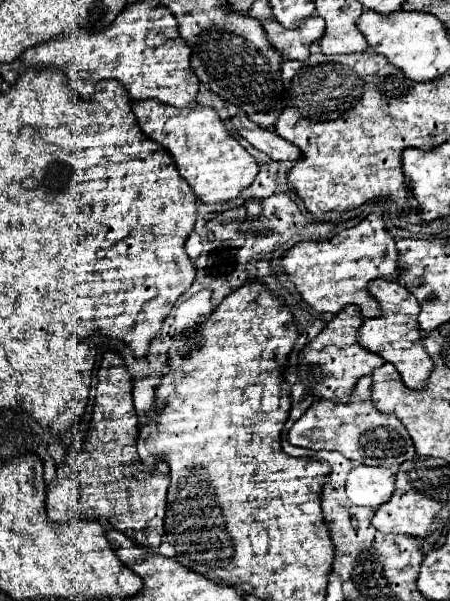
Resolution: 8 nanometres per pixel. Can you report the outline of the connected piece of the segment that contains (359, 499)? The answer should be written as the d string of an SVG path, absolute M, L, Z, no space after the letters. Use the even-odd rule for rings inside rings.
M357 465L349 471L345 489L347 497L355 505L377 509L383 501L387 501L387 497L391 497L393 483L395 483L395 471L383 467Z

